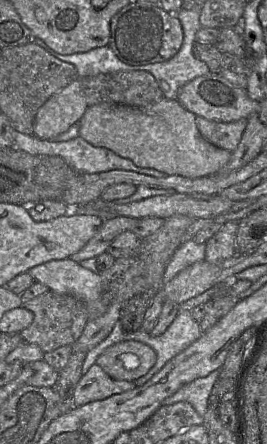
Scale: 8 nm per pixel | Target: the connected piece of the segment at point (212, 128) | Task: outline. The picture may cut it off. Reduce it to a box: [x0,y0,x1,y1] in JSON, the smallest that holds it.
[196,116,247,152]

